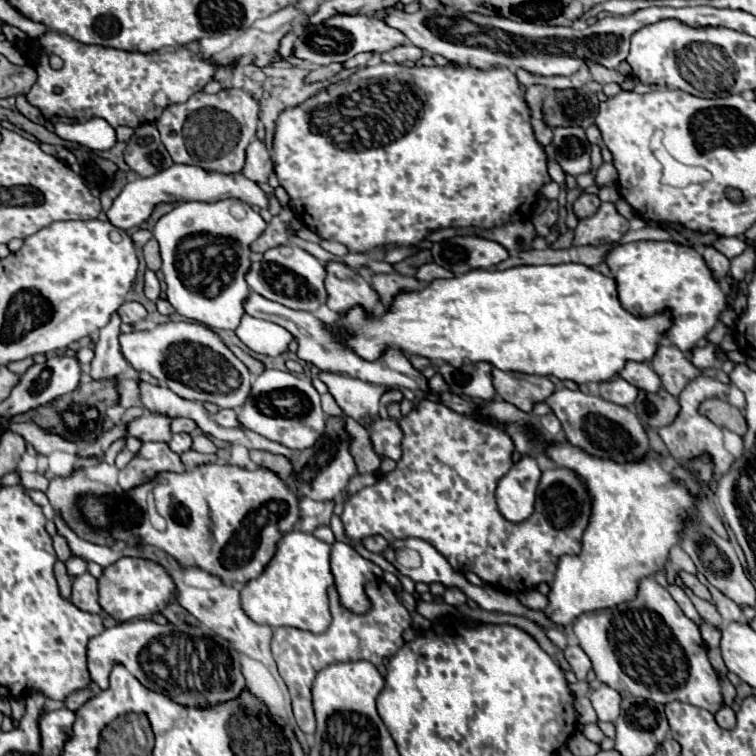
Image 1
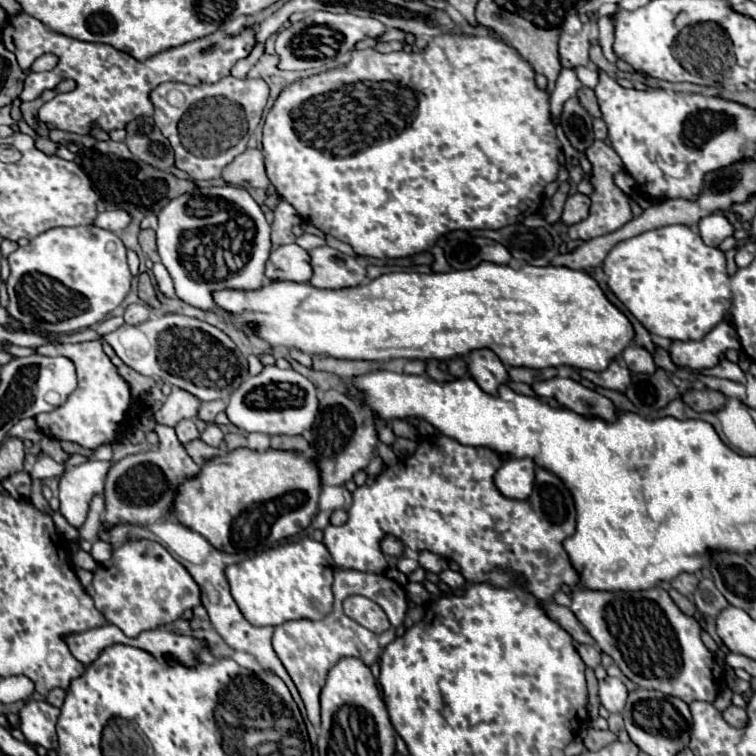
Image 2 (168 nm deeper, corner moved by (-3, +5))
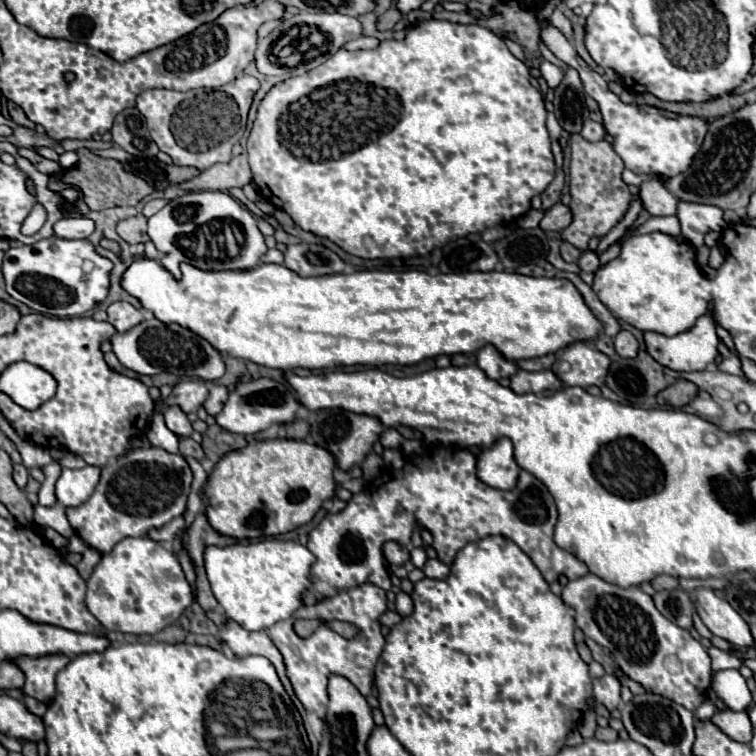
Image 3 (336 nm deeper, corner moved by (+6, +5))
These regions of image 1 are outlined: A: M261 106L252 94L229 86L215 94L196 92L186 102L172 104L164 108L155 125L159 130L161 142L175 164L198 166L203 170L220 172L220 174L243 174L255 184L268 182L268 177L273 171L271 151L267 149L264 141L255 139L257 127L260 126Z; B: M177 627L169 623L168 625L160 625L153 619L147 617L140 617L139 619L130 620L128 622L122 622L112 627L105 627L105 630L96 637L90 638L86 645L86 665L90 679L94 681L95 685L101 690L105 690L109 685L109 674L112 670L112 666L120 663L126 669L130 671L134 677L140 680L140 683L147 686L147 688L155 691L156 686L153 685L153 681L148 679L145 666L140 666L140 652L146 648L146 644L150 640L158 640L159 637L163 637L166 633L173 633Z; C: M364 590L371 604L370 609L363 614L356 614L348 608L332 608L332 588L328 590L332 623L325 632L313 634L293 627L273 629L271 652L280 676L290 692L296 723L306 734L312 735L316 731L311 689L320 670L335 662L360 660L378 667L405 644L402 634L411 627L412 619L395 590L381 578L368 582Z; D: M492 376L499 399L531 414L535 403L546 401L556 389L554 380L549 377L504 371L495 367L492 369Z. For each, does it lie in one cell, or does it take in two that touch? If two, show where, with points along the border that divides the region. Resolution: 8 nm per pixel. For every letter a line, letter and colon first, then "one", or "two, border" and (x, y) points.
A: two, border (254, 138), (245, 149), (243, 166), (239, 172)
B: one
C: one
D: one

